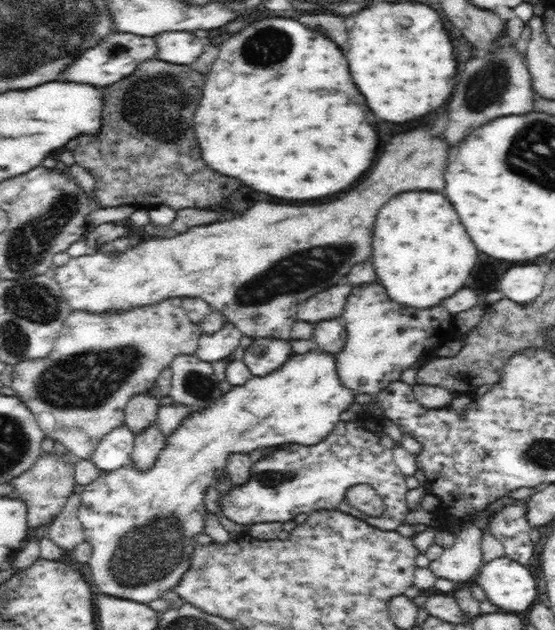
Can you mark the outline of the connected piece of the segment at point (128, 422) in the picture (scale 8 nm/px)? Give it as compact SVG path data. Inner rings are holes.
M144 392L144 394L132 396L125 408L125 425L134 434L140 434L144 428L148 428L157 422L159 406L159 400L150 393Z

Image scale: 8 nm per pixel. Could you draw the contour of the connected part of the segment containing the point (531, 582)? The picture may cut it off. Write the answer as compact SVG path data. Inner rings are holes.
M506 556L484 563L473 582L486 592L487 600L499 607L500 613L519 613L530 609L538 601L538 584L532 572L526 565Z

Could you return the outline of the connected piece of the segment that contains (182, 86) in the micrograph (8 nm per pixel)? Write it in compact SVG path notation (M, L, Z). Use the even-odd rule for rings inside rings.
M158 58L140 62L138 68L122 80L103 87L102 125L98 135L81 135L73 150L76 164L95 178L95 202L103 207L131 205L150 212L168 205L173 209L208 209L230 196L240 182L214 172L201 159L200 144L194 136L194 108L203 96L206 76L188 64L170 64Z

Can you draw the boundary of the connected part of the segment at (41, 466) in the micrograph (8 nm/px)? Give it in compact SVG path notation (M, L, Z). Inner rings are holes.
M52 451L49 454L42 454L36 462L20 476L10 480L10 484L14 486L12 495L16 499L20 499L26 503L26 509L28 509L28 536L24 540L24 545L34 538L34 530L37 526L48 526L53 518L62 512L62 508L66 504L68 498L74 494L74 464L77 459L70 454L56 455L56 452Z

